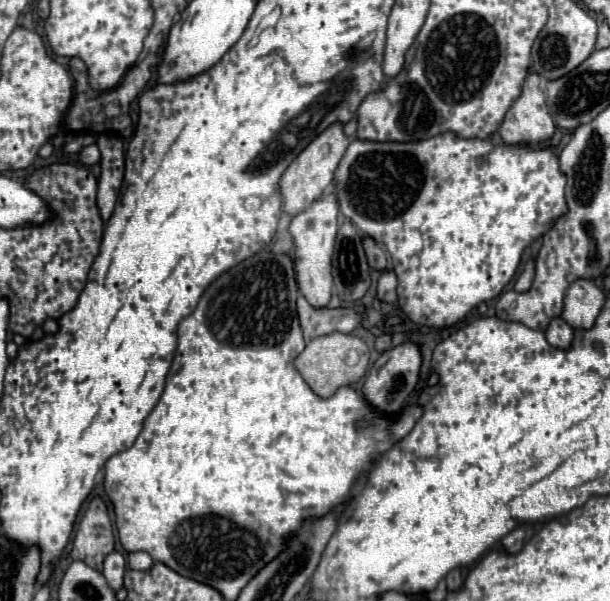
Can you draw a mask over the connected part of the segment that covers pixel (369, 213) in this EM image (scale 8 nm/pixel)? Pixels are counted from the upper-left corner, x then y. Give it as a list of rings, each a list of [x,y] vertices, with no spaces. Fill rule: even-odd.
[[[450,130],[446,134],[438,134],[438,136],[422,140],[422,142],[364,142],[364,140],[354,140],[354,142],[350,142],[350,146],[348,146],[338,170],[336,170],[336,196],[340,200],[340,212],[350,222],[354,222],[360,232],[370,236],[378,244],[384,244],[390,258],[392,258],[392,270],[398,278],[398,306],[412,322],[422,324],[422,326],[436,326],[436,328],[454,326],[480,302],[486,302],[486,300],[500,296],[504,286],[516,274],[516,268],[520,264],[524,248],[528,244],[532,244],[536,238],[544,236],[546,230],[550,230],[550,226],[560,216],[564,216],[568,212],[564,186],[566,186],[566,176],[560,172],[560,158],[552,146],[540,146],[540,148],[534,148],[532,144],[518,144],[518,146],[496,144],[495,146],[489,140],[458,138]]]

